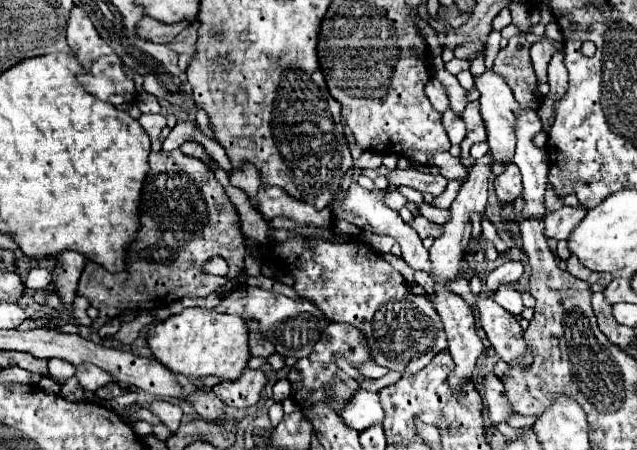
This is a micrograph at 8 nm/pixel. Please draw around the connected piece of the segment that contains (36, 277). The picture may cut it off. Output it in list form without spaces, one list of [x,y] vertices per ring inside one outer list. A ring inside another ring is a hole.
[[[31,269],[25,279],[27,289],[45,289],[49,283],[51,283],[51,273],[47,269]]]

